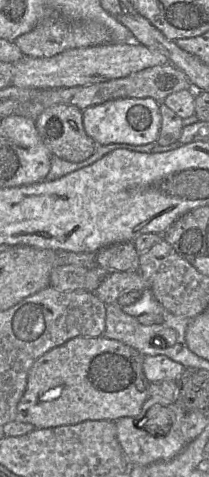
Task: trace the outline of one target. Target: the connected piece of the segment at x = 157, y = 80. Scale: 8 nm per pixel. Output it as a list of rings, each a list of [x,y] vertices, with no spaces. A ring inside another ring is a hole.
[[[167,63],[137,71],[123,78],[92,85],[40,90],[31,99],[21,104],[16,114],[35,121],[46,108],[55,104],[70,104],[85,110],[90,106],[119,98],[152,98],[162,103],[168,95],[192,88],[193,86],[186,74],[172,64]]]

